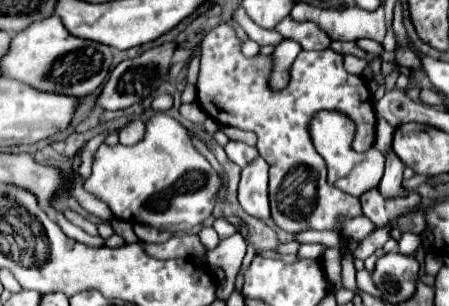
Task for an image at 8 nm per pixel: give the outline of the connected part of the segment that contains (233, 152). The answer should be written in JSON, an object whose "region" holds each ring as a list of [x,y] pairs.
{"region":[[[231,140],[227,146],[225,146],[225,152],[227,152],[227,156],[229,156],[229,160],[233,160],[237,166],[245,166],[245,164],[249,164],[249,160],[253,160],[253,158],[257,158],[259,156],[259,152],[257,152],[257,148],[253,148],[253,146],[247,146],[247,144],[243,144],[243,142],[235,142],[235,140]]]}

